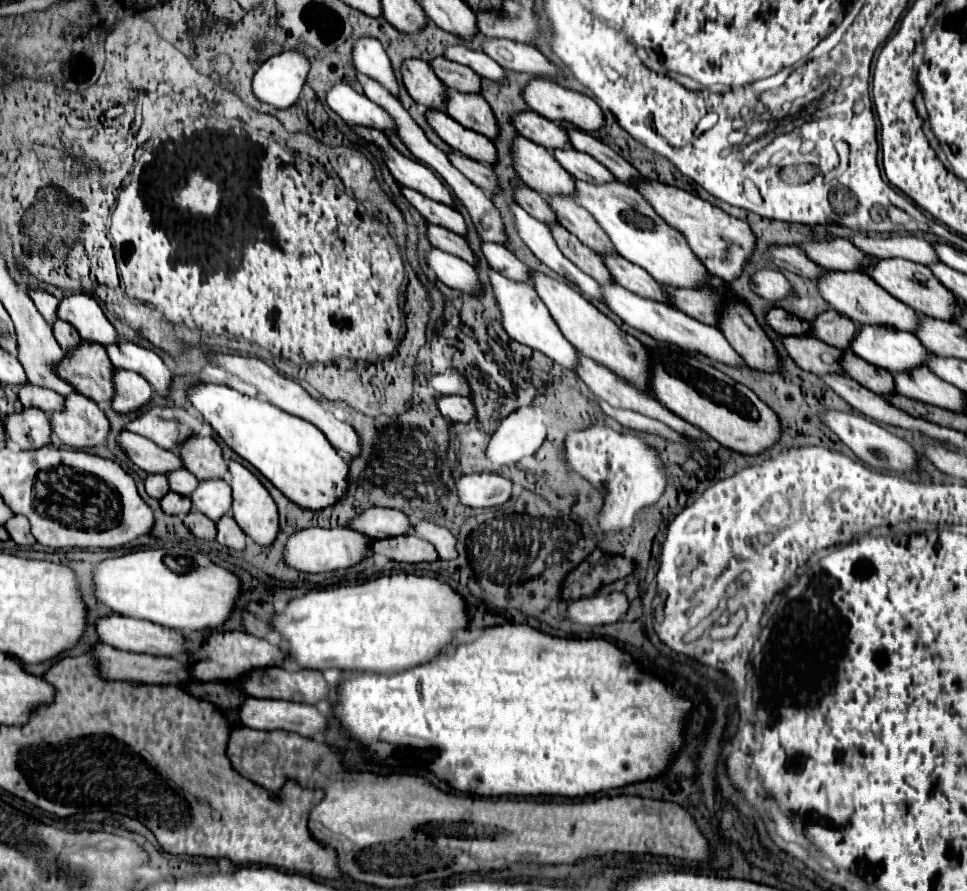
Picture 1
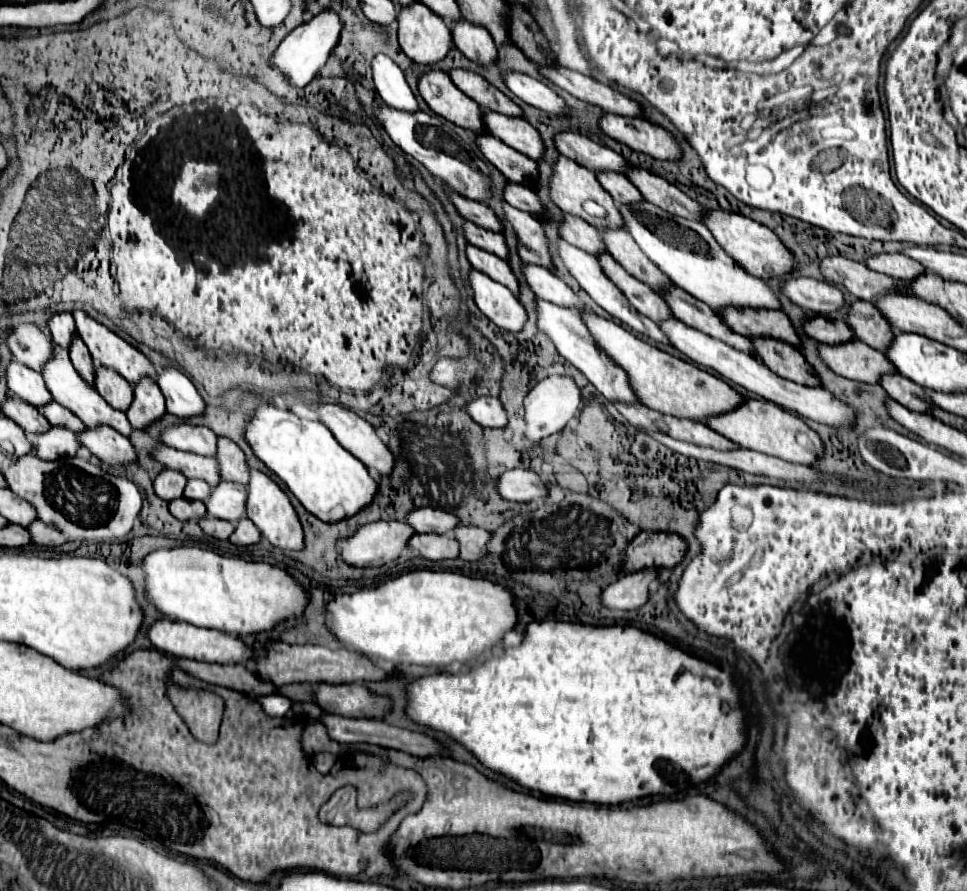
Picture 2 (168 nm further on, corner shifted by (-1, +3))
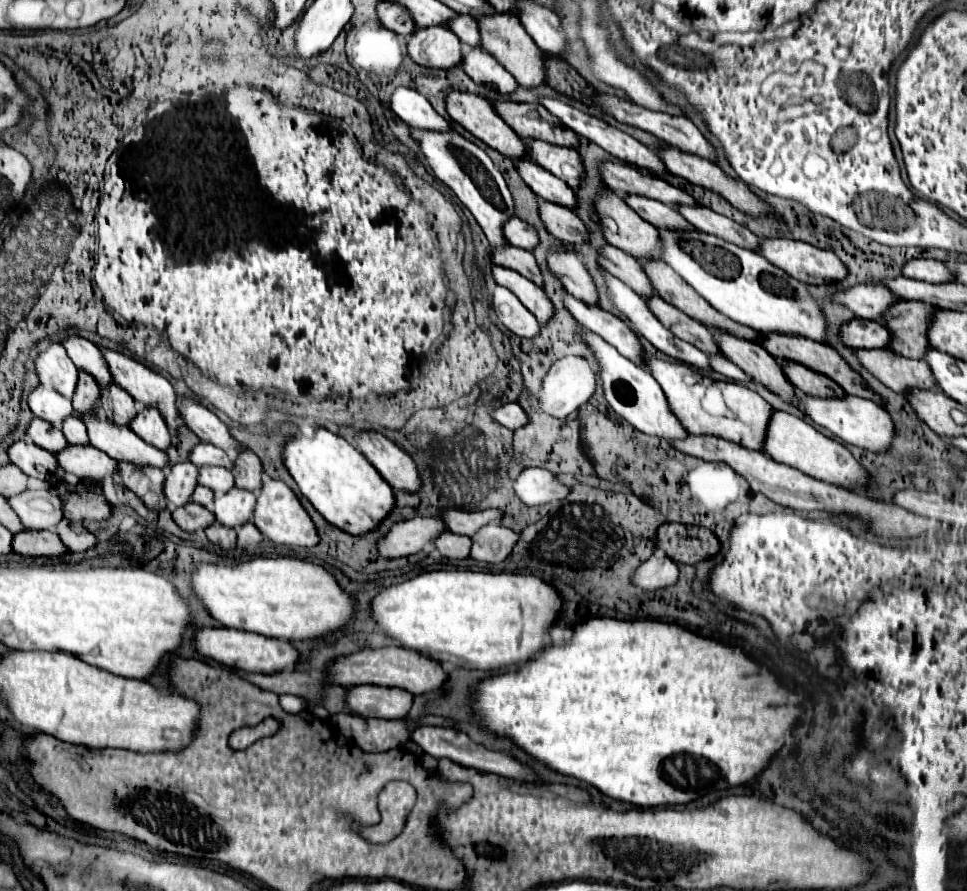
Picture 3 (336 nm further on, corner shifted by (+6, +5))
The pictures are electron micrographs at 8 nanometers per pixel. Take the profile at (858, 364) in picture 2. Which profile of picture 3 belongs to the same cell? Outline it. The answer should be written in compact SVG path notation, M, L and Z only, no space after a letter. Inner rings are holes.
M855 349L855 357L871 375L897 393L905 393L909 387L933 389L931 371L923 361L903 359L887 349Z

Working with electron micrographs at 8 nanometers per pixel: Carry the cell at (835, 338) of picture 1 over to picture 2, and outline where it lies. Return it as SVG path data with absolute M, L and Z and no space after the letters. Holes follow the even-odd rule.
M854 301L848 311L848 325L854 329L856 337L870 347L878 351L886 351L886 345L890 345L890 337L894 337L890 321L874 309L870 301Z

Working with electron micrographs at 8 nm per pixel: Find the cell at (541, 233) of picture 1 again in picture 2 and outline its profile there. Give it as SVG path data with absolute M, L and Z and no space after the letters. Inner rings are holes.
M560 241L560 243L556 245L556 253L558 253L558 257L562 259L562 263L566 265L566 269L578 279L580 287L582 287L602 309L606 309L614 319L620 319L620 321L622 321L624 325L628 325L630 329L634 329L636 333L642 333L642 335L654 339L656 343L670 345L670 341L666 341L666 335L658 329L658 325L656 325L652 319L648 319L648 317L644 317L642 313L638 313L638 311L634 309L634 305L630 305L630 301L626 299L626 295L620 293L620 289L602 273L602 267L598 265L598 257L588 255L586 251L582 251L582 249L578 249L578 247L566 243L566 241Z

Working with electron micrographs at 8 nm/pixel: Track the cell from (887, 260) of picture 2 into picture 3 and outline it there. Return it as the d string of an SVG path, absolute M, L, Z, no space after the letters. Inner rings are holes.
M909 259L903 263L903 275L929 283L947 283L947 271L943 271L943 263L935 259Z

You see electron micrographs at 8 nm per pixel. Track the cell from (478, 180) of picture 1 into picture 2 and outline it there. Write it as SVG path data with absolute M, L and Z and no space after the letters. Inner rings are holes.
M508 183L504 189L504 199L506 203L510 203L512 207L530 213L532 217L538 219L546 219L546 209L540 201L540 197L536 195L534 189L526 187L526 185L518 185L518 183Z

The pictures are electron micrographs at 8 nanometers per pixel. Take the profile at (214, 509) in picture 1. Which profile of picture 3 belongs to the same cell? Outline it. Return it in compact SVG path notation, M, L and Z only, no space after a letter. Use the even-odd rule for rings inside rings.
M233 487L223 495L215 495L211 511L215 513L217 523L239 529L243 523L251 519L253 507L255 507L255 495L251 491Z

